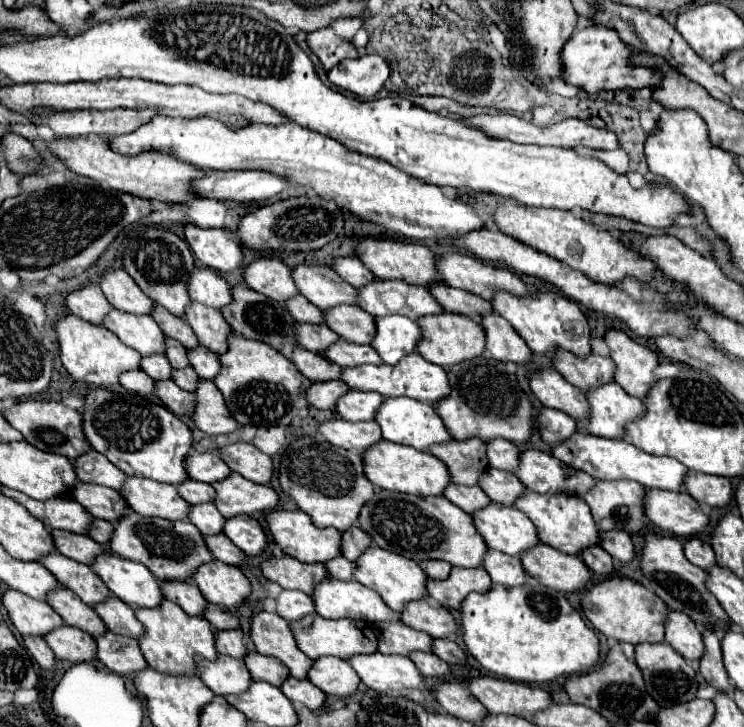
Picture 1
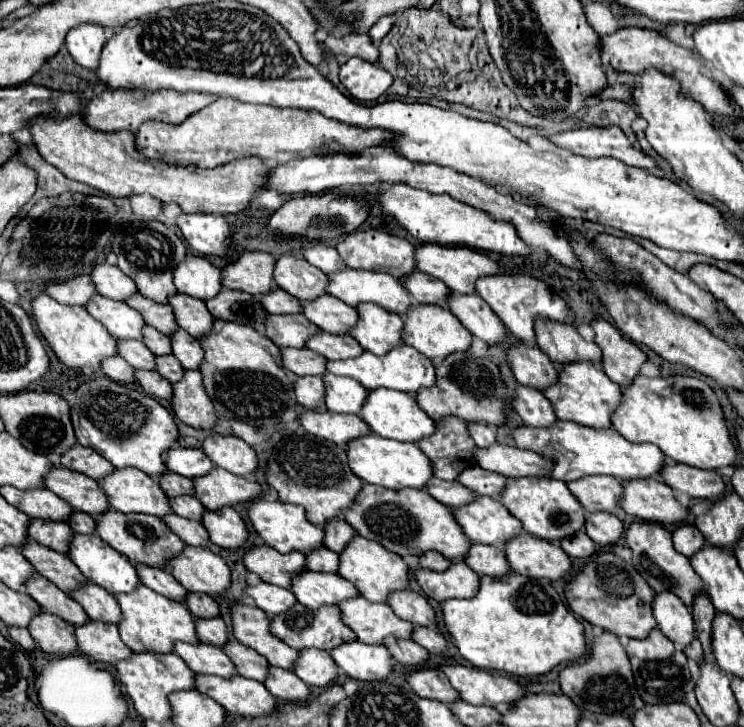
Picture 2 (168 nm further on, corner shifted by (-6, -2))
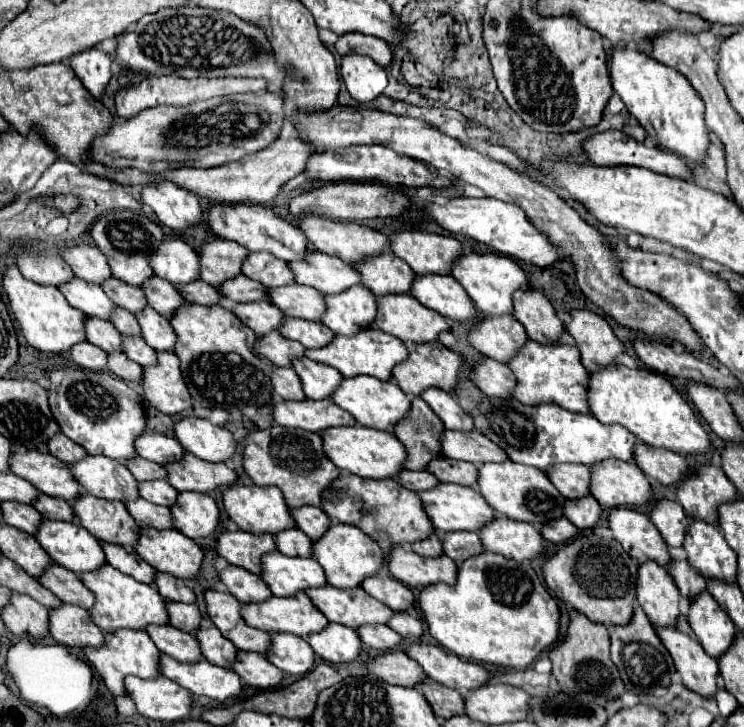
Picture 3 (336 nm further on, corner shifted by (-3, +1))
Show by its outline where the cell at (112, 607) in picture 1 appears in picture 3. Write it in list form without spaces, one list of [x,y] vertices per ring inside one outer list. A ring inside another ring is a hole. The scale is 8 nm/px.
[[[52,565],[48,571],[44,571],[44,575],[38,581],[64,603],[72,603],[84,609],[90,609],[94,603],[94,595],[90,595],[90,591],[82,587],[82,579],[66,567]]]

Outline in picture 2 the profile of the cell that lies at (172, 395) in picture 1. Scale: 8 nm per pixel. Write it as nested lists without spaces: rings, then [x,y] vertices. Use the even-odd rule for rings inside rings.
[[[135,370],[135,382],[153,398],[171,398],[171,384],[155,370]]]

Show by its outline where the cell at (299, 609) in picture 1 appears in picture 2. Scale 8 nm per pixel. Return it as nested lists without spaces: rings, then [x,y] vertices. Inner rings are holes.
[[[259,582],[255,586],[247,586],[245,594],[251,596],[257,604],[257,608],[261,608],[267,616],[275,616],[283,610],[289,610],[297,600],[291,594],[291,590],[287,588],[279,588],[267,582]]]

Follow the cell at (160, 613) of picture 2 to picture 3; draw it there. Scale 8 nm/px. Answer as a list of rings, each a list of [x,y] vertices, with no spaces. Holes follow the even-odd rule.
[[[104,567],[100,571],[92,573],[82,573],[80,575],[82,583],[96,595],[96,605],[90,609],[92,621],[102,629],[102,631],[118,631],[118,629],[146,629],[148,625],[170,625],[168,623],[168,609],[166,609],[166,599],[160,597],[154,585],[138,583],[134,577],[120,573],[114,567]]]

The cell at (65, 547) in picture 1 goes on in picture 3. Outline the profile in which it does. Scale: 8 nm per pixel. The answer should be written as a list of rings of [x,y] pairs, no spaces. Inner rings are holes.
[[[4,501],[2,515],[8,525],[30,535],[36,535],[36,527],[42,523],[42,515],[32,505],[20,505],[16,501]]]

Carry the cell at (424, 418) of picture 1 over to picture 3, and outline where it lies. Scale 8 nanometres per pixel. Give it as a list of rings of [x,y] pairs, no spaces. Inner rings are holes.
[[[364,375],[354,379],[344,379],[338,391],[332,395],[332,401],[342,409],[346,409],[348,413],[352,413],[352,417],[360,425],[380,429],[380,431],[392,431],[396,423],[400,423],[400,419],[408,417],[410,411],[410,399],[400,391],[400,387],[396,387],[396,383],[390,381],[382,383],[380,379],[372,379]]]

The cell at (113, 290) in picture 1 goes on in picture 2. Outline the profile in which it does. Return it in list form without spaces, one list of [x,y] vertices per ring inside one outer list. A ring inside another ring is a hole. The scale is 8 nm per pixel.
[[[109,262],[93,264],[91,280],[93,280],[97,292],[101,296],[111,298],[111,300],[121,300],[123,302],[131,294],[137,294],[135,282],[131,282],[131,278],[127,278],[127,274],[123,274],[117,266],[113,266]]]

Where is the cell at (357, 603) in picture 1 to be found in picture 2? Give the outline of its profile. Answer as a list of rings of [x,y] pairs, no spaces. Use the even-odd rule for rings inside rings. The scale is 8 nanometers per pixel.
[[[303,570],[291,578],[291,588],[289,588],[299,604],[313,608],[313,606],[323,606],[323,604],[339,604],[341,600],[355,598],[359,592],[351,582],[341,578],[339,574],[333,572],[311,572]]]

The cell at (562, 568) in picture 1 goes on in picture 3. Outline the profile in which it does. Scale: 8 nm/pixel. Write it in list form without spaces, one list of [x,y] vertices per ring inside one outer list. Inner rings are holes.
[[[496,515],[496,519],[480,531],[480,539],[488,551],[496,551],[506,559],[532,561],[544,555],[544,539],[534,525]]]

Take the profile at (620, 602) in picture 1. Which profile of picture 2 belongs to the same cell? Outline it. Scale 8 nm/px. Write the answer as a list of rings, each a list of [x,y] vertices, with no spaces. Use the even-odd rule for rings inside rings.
[[[613,552],[593,554],[585,566],[567,582],[565,598],[569,608],[593,626],[613,632],[615,636],[645,638],[655,626],[651,614],[651,598],[655,592],[637,570],[629,570],[625,562]]]

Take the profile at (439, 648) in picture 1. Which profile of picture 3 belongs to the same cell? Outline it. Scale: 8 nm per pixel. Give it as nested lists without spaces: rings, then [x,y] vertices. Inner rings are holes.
[[[396,613],[390,621],[388,627],[392,627],[396,633],[400,633],[406,641],[418,641],[424,633],[424,625],[418,617],[412,613]]]

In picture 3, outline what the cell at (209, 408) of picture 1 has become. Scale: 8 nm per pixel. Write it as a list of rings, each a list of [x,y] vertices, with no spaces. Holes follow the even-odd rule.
[[[158,353],[158,365],[144,367],[142,387],[146,401],[166,415],[178,415],[192,407],[188,385],[180,375],[180,359],[174,353]]]

